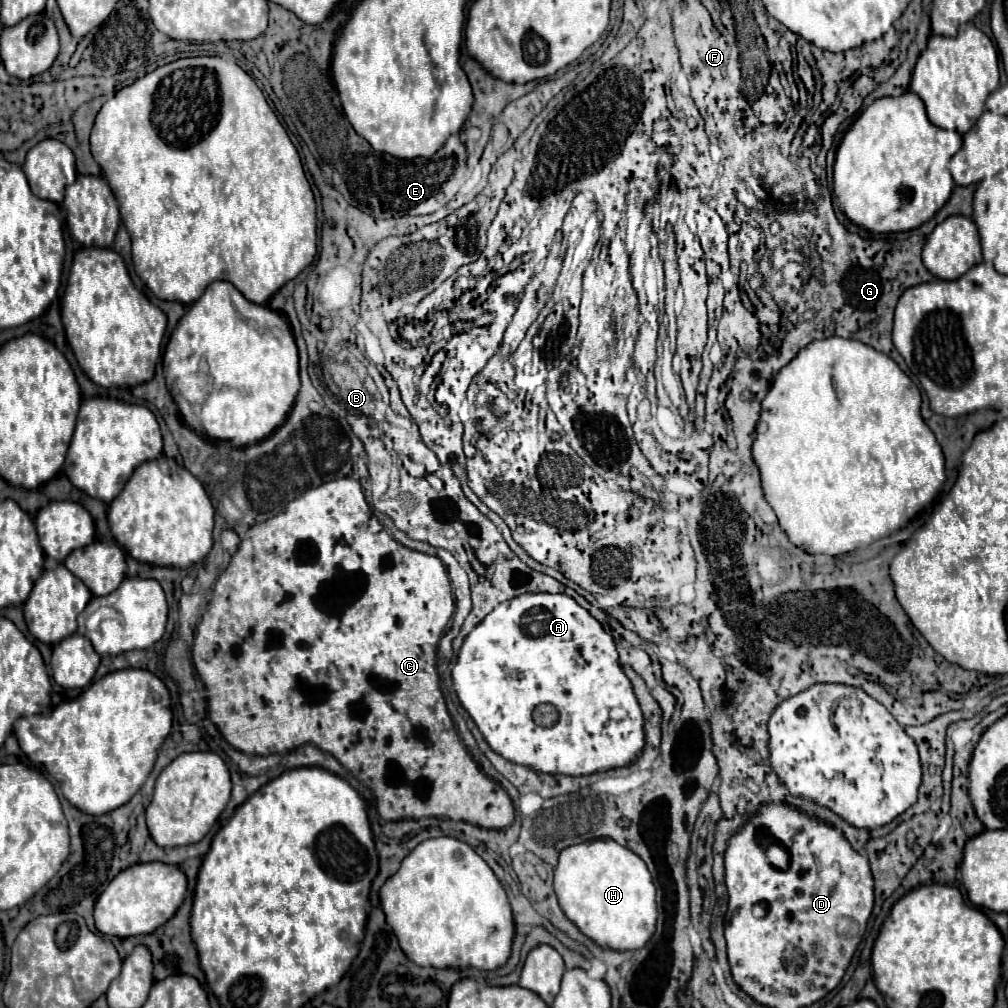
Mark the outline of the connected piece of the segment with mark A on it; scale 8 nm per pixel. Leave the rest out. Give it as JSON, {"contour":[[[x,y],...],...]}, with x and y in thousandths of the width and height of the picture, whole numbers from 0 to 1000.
{"contour":[[[519,588],[493,600],[461,632],[449,662],[449,682],[485,741],[531,765],[582,769],[618,761],[628,757],[640,739],[638,707],[614,660],[608,632],[584,606],[559,588]]]}

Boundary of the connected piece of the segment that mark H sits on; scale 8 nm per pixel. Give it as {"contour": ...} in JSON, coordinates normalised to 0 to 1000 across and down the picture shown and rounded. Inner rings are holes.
{"contour":[[[604,830],[559,842],[551,860],[549,880],[559,906],[598,939],[612,943],[634,941],[650,924],[652,898],[646,866],[632,846]]]}

